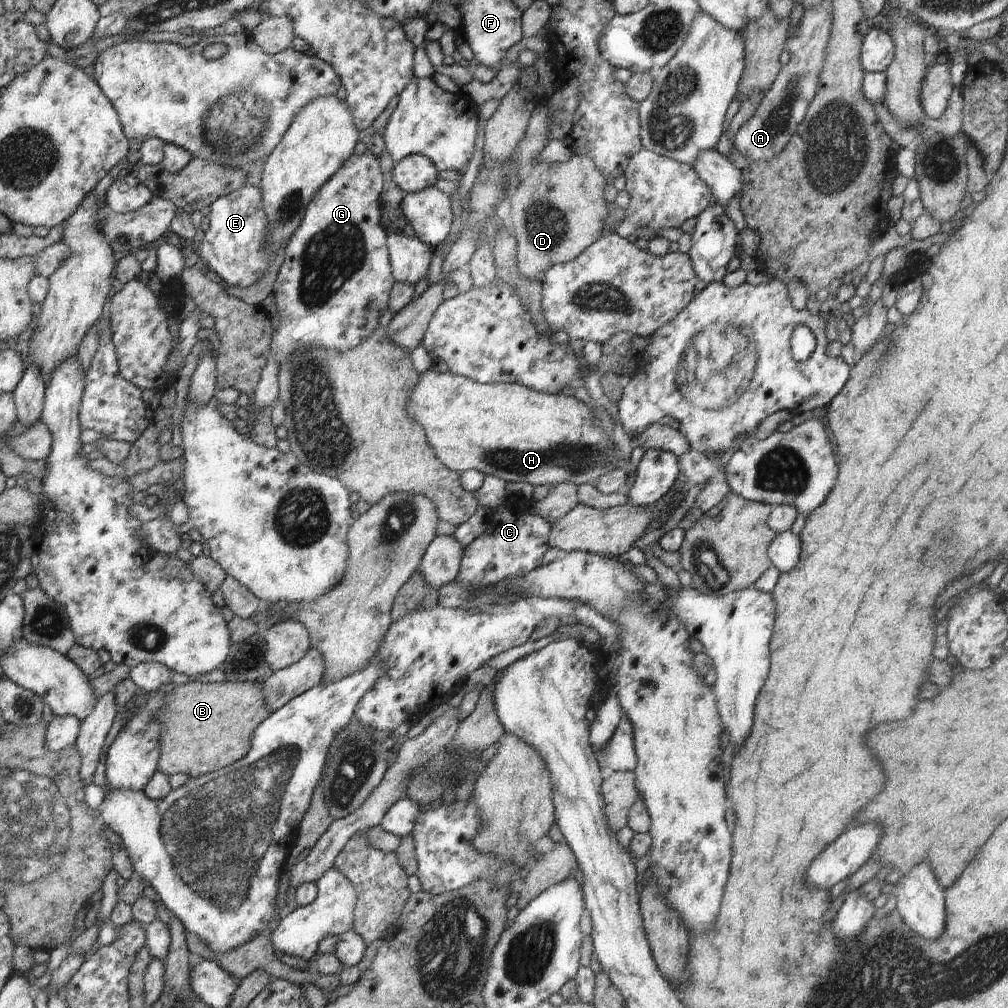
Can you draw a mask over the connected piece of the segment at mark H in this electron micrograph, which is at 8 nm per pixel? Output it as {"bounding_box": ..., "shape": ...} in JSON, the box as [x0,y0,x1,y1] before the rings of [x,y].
{"bounding_box":[407,368,626,487],"shape":[[[432,368],[419,376],[415,387],[409,393],[407,402],[407,411],[409,415],[417,420],[419,425],[422,425],[423,431],[427,436],[427,441],[430,443],[435,455],[446,465],[446,468],[459,472],[460,474],[466,470],[478,470],[485,475],[490,475],[503,481],[510,483],[528,483],[533,487],[538,484],[544,484],[548,487],[559,485],[560,483],[572,483],[578,485],[596,485],[599,478],[618,468],[626,467],[626,461],[623,459],[620,451],[614,447],[612,437],[601,427],[598,417],[594,411],[582,401],[579,401],[574,396],[551,395],[541,392],[536,392],[531,388],[525,387],[518,383],[479,383],[475,380],[455,375],[454,373],[437,373]]]}

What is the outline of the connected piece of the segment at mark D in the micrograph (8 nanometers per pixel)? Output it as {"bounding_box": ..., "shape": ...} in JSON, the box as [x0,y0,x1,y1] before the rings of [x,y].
{"bounding_box":[508,154,608,283],"shape":[[[573,154],[561,163],[534,163],[527,178],[520,180],[508,195],[511,214],[508,222],[517,240],[517,267],[523,277],[536,279],[541,283],[545,272],[554,265],[564,264],[581,255],[602,234],[608,222],[607,202],[603,190],[605,176],[586,157]]]}

